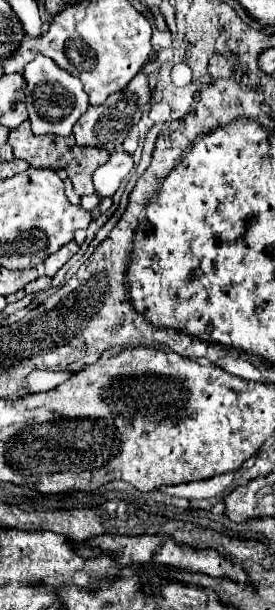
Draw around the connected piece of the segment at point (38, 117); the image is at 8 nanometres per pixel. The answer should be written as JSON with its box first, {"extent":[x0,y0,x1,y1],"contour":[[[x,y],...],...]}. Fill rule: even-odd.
{"extent":[23,56,89,136],"contour":[[[41,56],[25,64],[23,76],[27,80],[27,96],[25,104],[29,108],[29,120],[33,134],[57,134],[57,136],[69,136],[73,124],[79,120],[79,116],[89,108],[87,96],[81,88],[81,82],[71,76],[69,72],[61,70],[51,58]]]}

